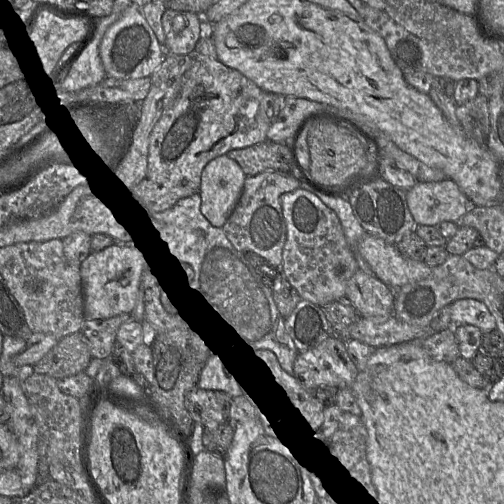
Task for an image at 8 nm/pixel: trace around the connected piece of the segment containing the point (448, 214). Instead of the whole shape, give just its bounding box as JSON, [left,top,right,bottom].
[406,179,473,226]

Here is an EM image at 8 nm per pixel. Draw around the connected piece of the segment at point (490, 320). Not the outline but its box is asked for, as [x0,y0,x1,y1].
[450,298,496,333]

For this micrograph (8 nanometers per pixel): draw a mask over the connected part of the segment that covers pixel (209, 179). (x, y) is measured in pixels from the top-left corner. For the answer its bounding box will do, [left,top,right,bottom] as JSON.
[200,154,247,227]

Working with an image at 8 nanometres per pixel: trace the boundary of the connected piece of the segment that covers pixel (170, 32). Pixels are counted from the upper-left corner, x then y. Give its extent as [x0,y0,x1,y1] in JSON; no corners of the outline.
[162,8,200,55]

